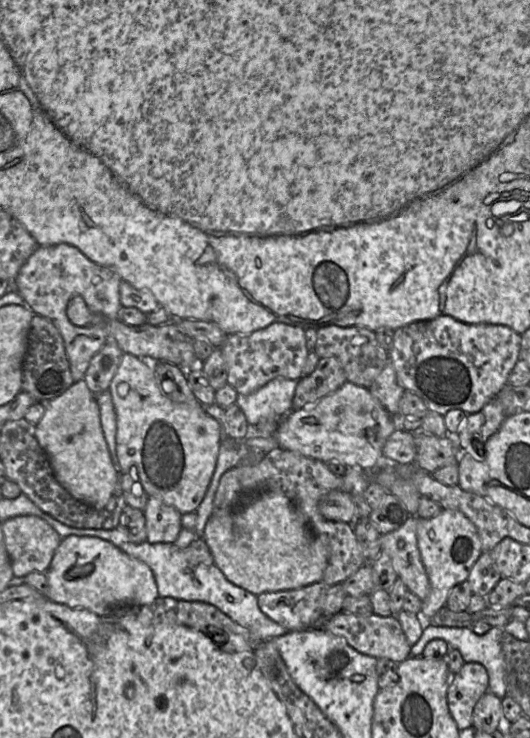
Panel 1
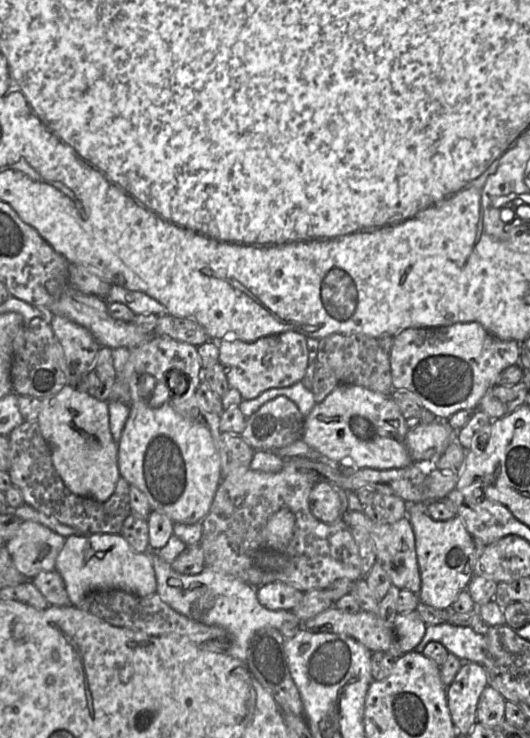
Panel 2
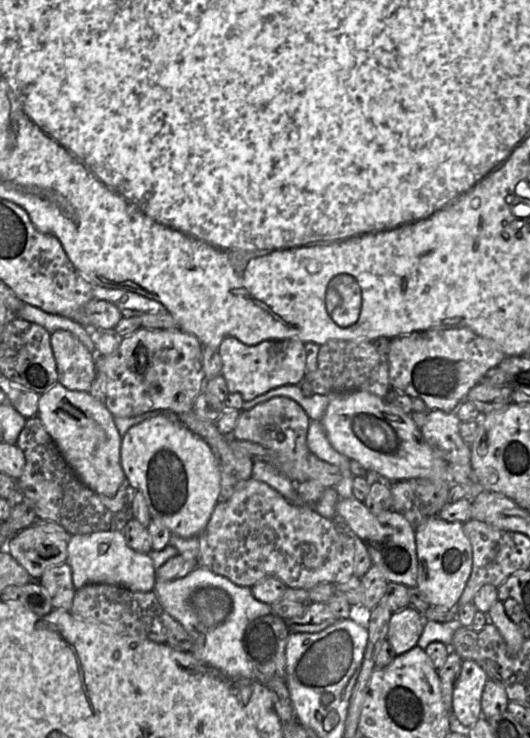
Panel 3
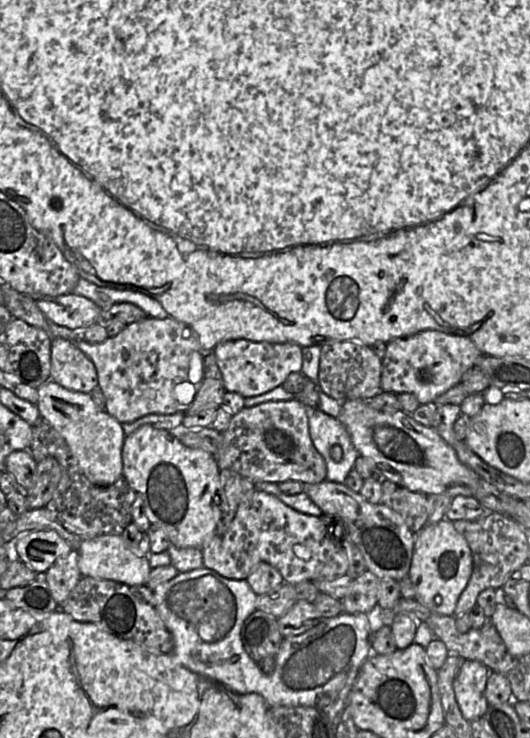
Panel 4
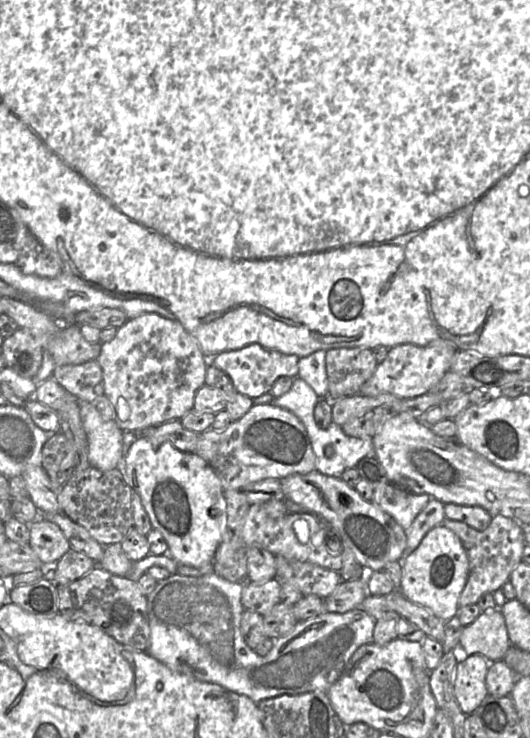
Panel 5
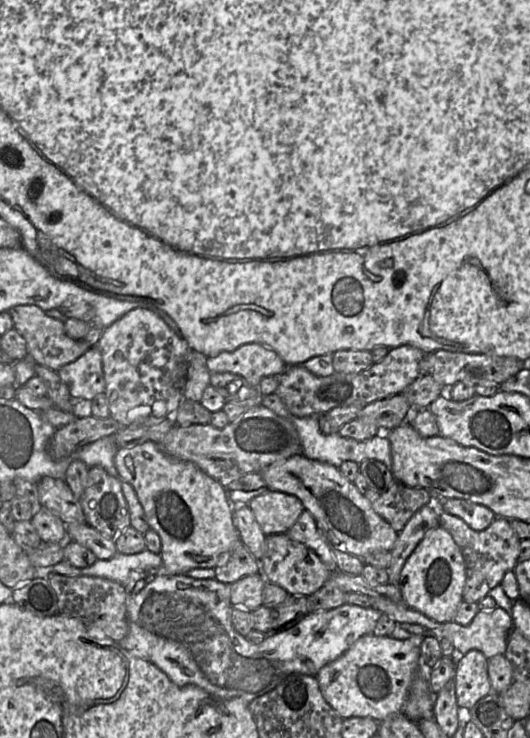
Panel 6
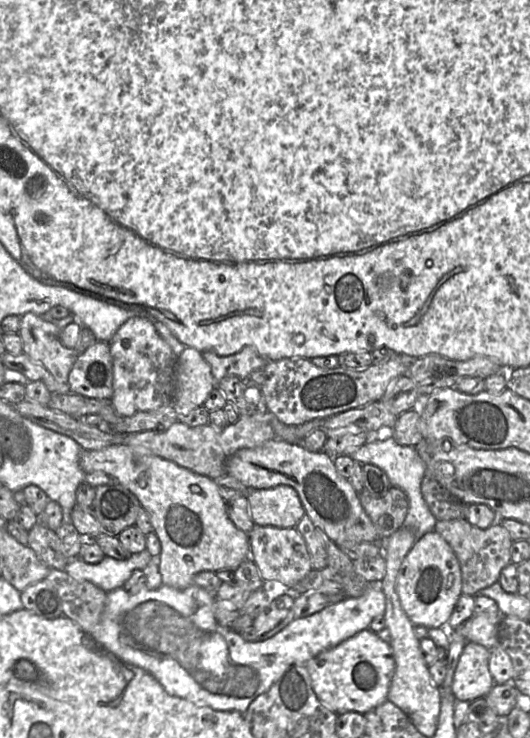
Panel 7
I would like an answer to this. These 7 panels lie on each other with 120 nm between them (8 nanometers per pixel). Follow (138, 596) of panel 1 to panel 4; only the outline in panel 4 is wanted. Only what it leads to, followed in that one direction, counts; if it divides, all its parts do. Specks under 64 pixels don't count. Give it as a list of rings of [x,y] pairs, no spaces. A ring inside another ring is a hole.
[[[101,535],[82,540],[78,549],[78,568],[83,576],[112,580],[129,586],[146,585],[151,567],[148,557],[139,556],[129,549],[121,535]]]

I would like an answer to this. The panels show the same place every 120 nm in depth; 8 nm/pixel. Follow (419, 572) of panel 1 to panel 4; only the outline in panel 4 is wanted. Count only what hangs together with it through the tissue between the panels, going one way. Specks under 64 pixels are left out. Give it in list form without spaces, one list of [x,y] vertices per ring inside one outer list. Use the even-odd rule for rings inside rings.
[[[324,480],[318,484],[304,484],[303,493],[320,508],[323,515],[337,516],[348,527],[350,538],[361,552],[366,570],[380,580],[392,578],[401,580],[408,575],[416,535],[406,526],[403,518],[382,503],[371,504],[359,493],[345,484]]]

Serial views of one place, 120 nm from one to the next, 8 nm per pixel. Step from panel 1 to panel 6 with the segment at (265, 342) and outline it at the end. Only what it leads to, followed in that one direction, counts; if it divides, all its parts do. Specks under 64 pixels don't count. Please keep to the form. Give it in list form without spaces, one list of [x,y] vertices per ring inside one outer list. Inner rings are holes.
[[[259,343],[241,345],[233,351],[209,356],[206,361],[211,373],[237,374],[252,386],[259,386],[264,377],[280,376],[287,369],[287,364],[275,351]]]

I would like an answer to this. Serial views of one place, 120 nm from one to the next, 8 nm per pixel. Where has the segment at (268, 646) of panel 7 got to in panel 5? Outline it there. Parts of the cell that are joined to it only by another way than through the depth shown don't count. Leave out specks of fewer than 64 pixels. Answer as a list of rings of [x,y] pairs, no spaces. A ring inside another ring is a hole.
[[[176,572],[170,574],[168,578],[158,581],[154,590],[146,596],[148,619],[150,626],[148,654],[165,664],[175,672],[188,675],[200,681],[219,684],[230,691],[245,695],[251,700],[253,700],[255,703],[258,703],[261,700],[284,694],[297,695],[312,691],[322,691],[327,693],[331,685],[336,682],[342,675],[346,664],[352,654],[361,645],[373,642],[373,630],[376,624],[376,620],[366,611],[362,610],[361,608],[355,608],[345,613],[326,611],[318,616],[303,621],[298,621],[295,627],[290,632],[276,639],[272,639],[273,646],[271,650],[265,656],[260,656],[246,644],[241,634],[240,623],[241,616],[244,611],[244,606],[241,602],[243,586],[244,582],[229,581],[223,577],[220,577],[214,572],[202,576],[186,576]]]

